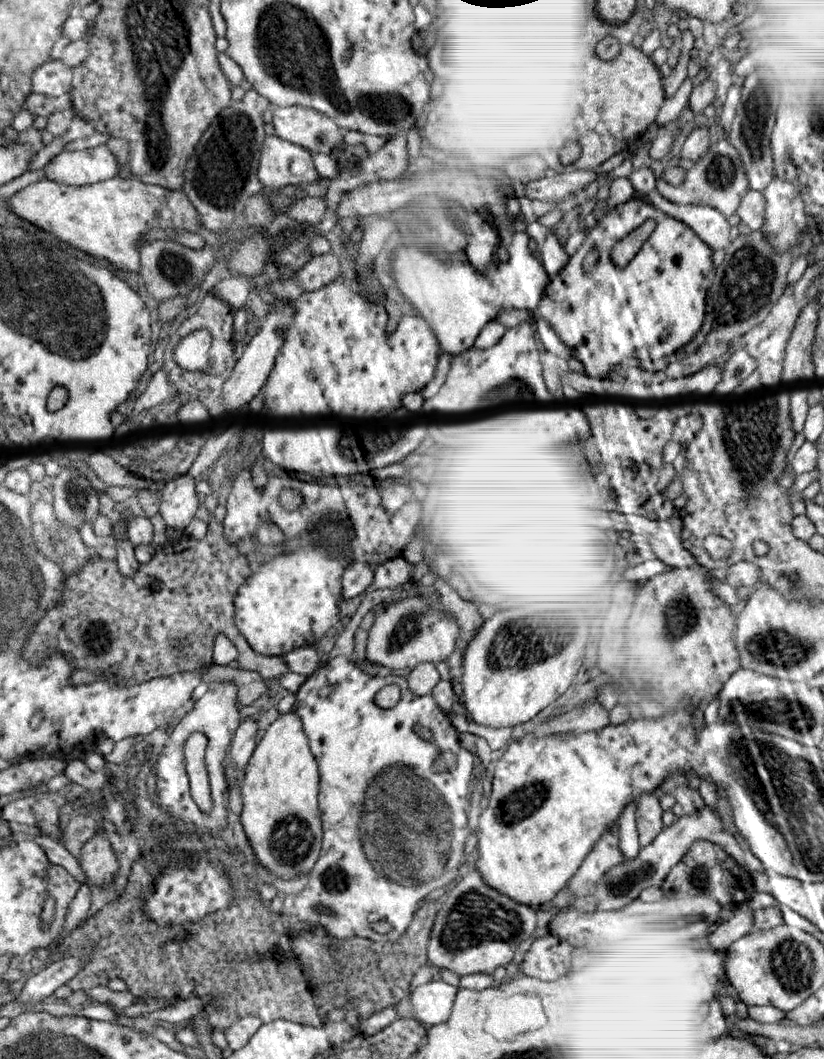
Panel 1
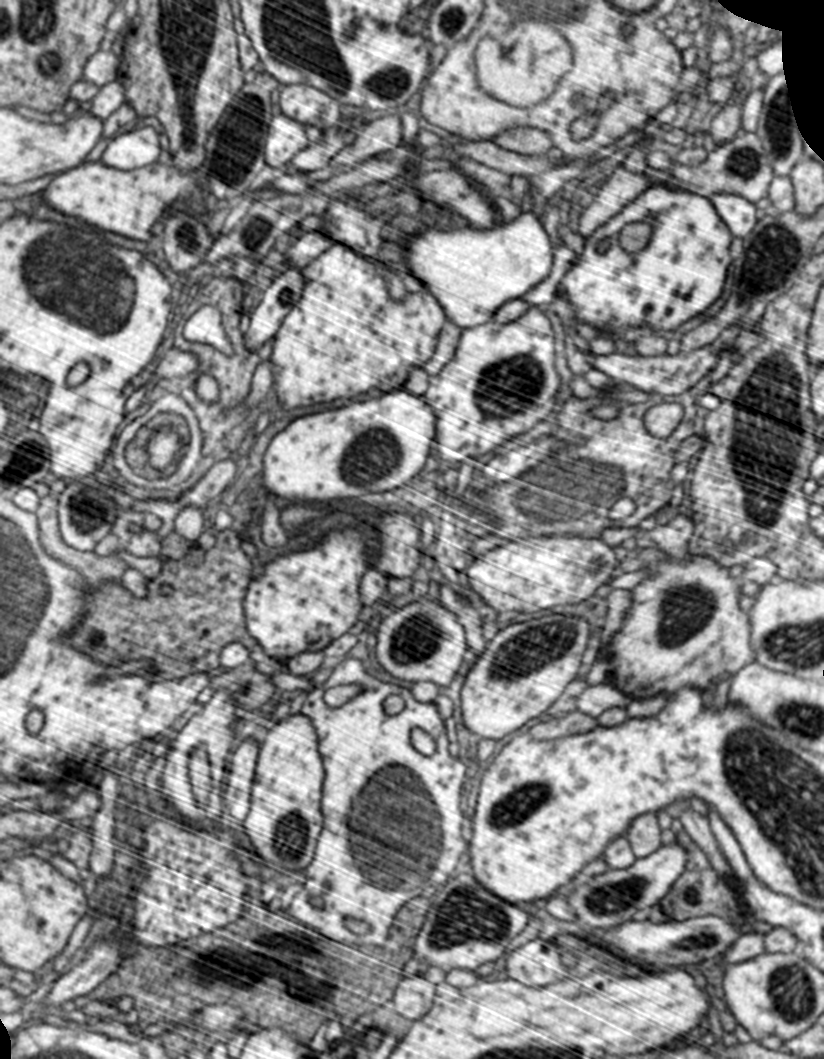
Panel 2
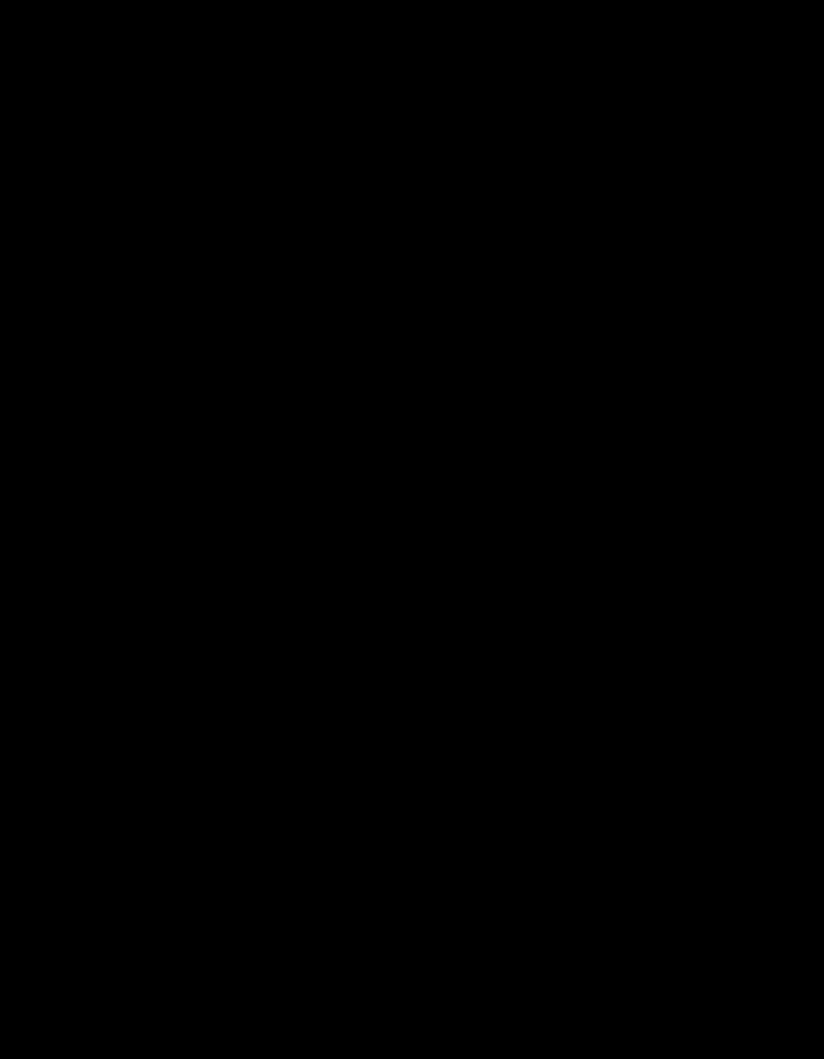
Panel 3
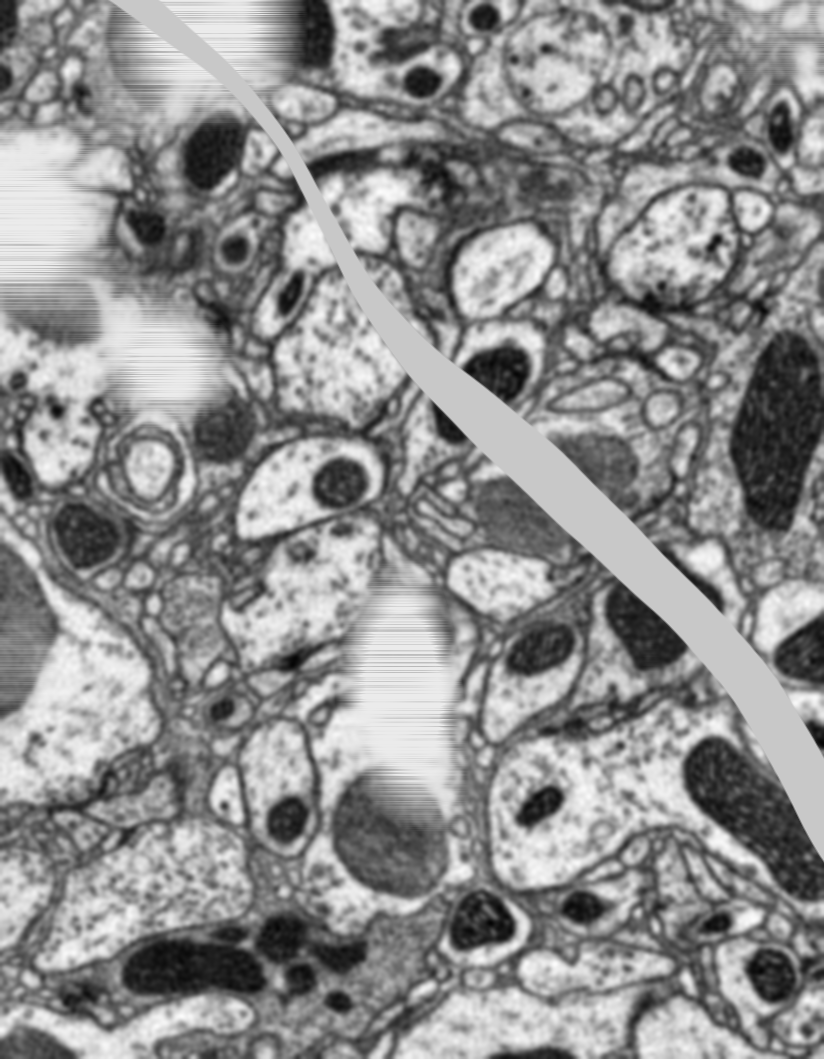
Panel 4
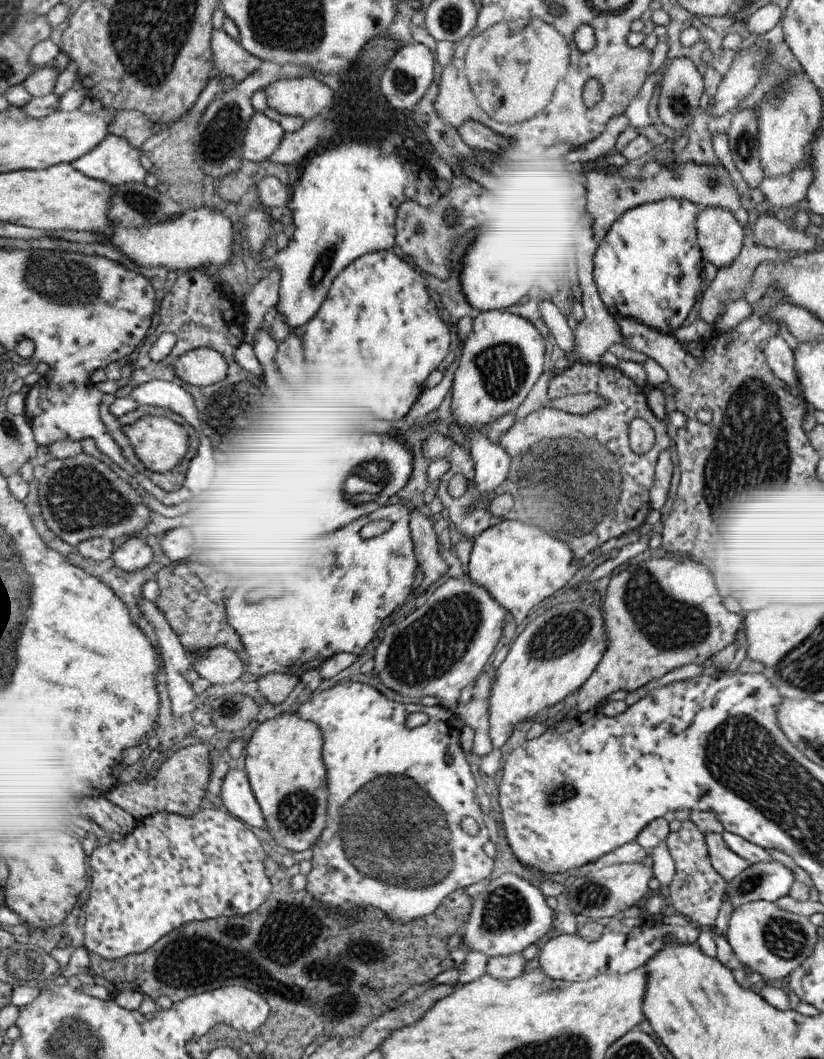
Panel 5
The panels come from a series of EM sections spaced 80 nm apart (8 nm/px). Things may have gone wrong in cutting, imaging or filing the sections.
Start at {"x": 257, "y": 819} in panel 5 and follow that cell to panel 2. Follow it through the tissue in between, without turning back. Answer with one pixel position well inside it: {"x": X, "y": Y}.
{"x": 245, "y": 760}

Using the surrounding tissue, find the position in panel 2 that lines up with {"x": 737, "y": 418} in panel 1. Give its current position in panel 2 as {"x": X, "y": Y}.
{"x": 755, "y": 427}

